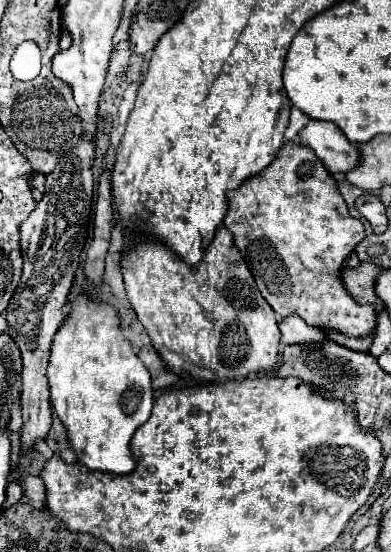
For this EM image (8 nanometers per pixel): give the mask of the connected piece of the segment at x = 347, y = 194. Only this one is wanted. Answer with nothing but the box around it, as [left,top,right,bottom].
[338,181,364,221]

